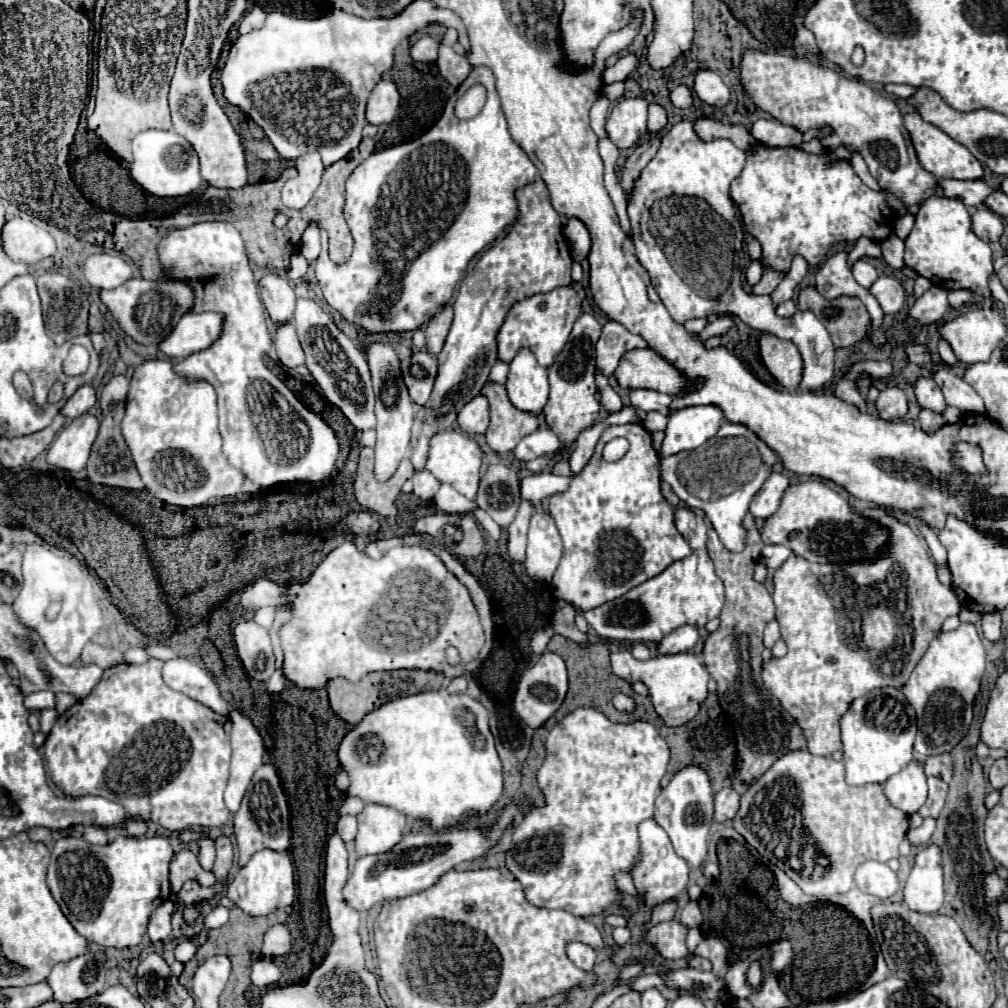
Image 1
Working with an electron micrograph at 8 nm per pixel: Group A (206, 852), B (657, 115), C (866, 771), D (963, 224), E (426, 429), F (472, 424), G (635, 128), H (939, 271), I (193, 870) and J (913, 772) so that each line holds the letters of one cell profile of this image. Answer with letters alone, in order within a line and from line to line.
A
B
C
D H
E
F
G
I
J

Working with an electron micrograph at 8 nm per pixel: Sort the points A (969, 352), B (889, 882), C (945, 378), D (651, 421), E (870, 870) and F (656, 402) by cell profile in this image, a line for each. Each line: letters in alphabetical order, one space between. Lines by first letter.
A
B E
C
D
F

